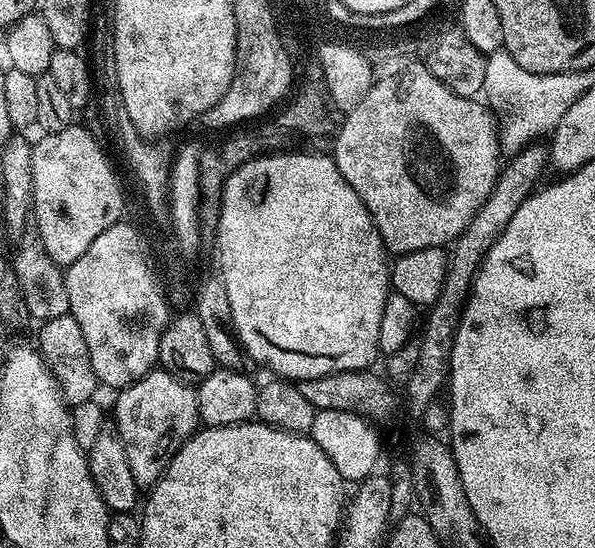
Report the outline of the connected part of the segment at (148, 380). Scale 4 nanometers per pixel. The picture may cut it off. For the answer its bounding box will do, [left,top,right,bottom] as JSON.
[116,370,198,490]

